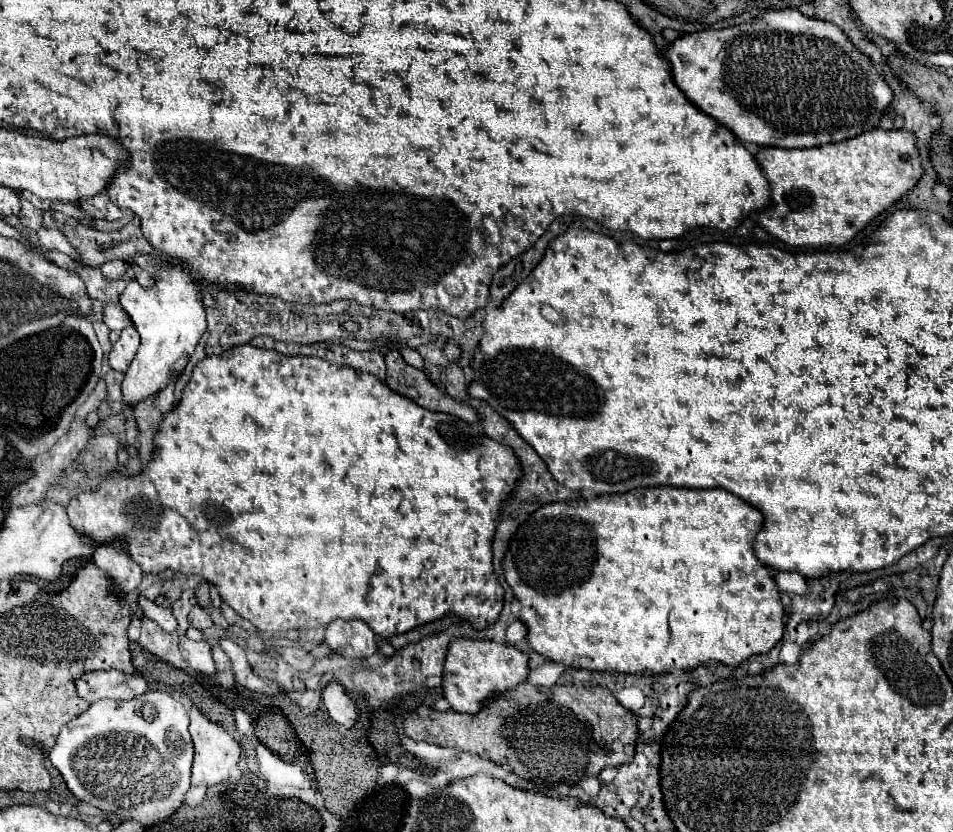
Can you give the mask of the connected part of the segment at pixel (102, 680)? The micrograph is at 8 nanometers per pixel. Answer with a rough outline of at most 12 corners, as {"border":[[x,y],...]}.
{"border":[[91,671],[77,679],[87,703],[133,699],[147,691],[143,675]]}

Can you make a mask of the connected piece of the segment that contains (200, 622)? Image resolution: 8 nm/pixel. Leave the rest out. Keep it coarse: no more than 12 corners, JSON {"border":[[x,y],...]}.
{"border":[[203,607],[189,611],[189,625],[209,629],[213,625],[209,611]]}

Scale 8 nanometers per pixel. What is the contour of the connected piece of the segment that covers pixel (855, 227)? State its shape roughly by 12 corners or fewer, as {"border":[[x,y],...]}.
{"border":[[873,129],[755,157],[791,247],[841,247],[923,175],[915,135]]}

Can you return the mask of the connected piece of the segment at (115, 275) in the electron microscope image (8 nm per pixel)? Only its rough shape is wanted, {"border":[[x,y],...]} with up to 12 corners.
{"border":[[123,259],[107,261],[101,267],[107,279],[119,279],[125,273]]}

